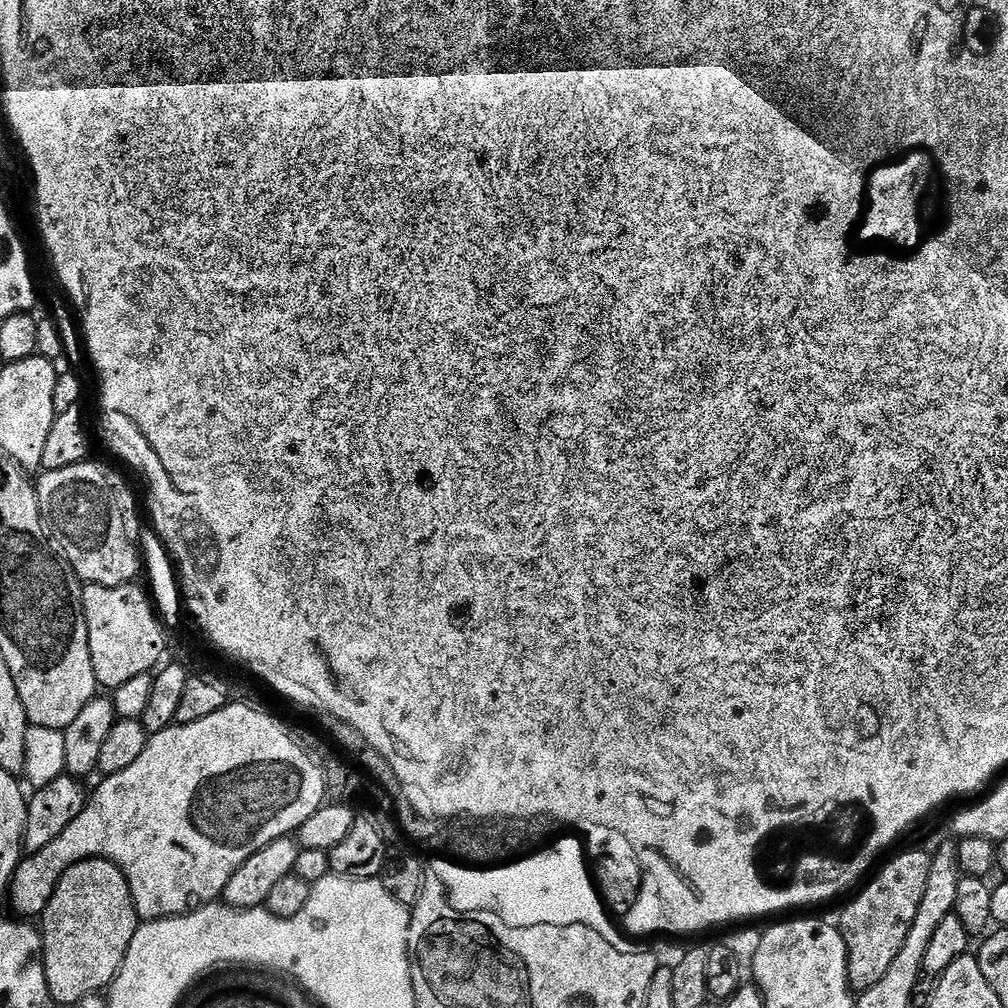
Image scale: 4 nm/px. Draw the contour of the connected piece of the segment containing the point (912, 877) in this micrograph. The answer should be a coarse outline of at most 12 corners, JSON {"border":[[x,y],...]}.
{"border":[[900,852],[838,919],[857,993],[886,978],[931,855]]}

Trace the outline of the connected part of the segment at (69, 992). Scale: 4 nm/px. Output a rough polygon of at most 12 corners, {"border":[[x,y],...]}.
{"border":[[116,864],[70,866],[42,917],[46,982],[76,1004],[137,927]]}

